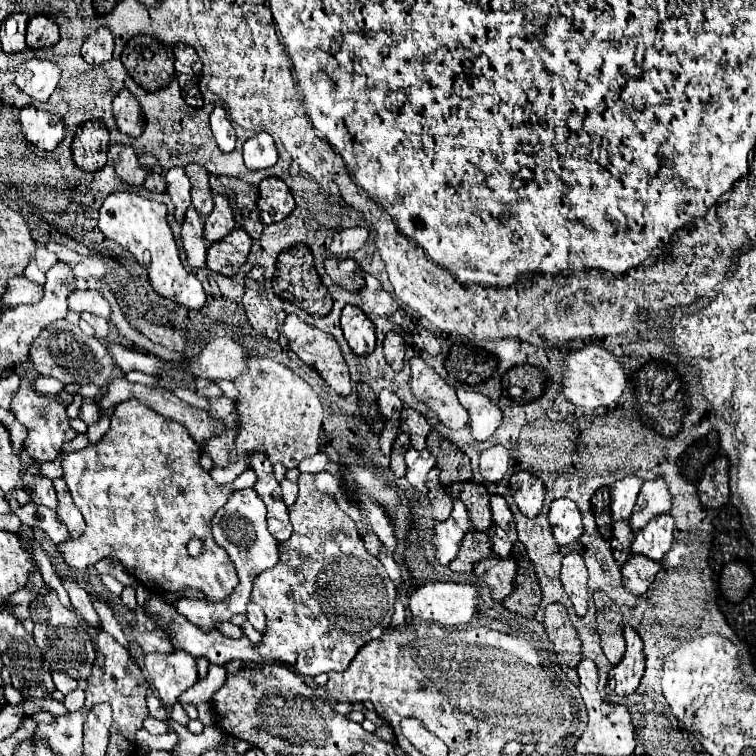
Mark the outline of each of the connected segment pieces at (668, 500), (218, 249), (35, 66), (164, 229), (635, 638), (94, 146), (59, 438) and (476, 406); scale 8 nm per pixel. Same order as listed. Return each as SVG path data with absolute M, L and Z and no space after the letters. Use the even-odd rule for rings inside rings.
M662 477L646 481L640 489L640 497L638 497L634 511L632 511L632 517L630 517L632 529L638 531L654 517L668 513L670 505L672 505L672 495L668 493L666 481Z
M240 227L234 229L224 239L208 247L208 257L206 257L208 269L228 277L234 275L244 265L250 253L250 245L252 245L252 239L248 237L248 233L244 233L244 229Z
M50 59L24 61L16 71L16 85L38 101L48 101L60 79L60 69Z
M116 191L110 193L104 199L104 205L100 207L98 227L106 237L114 239L118 245L130 251L140 261L140 265L146 267L150 283L158 295L168 297L188 309L200 309L206 301L206 293L202 289L202 283L190 271L184 269L166 215L168 211L164 203L140 197L132 191Z
M624 625L624 637L626 637L626 653L618 665L612 667L608 673L608 693L616 695L630 695L638 689L640 679L644 675L644 643L638 631L630 625Z
M86 121L78 127L72 143L74 161L86 171L96 171L106 165L108 147L108 127L102 121Z
M22 381L16 397L12 399L12 411L16 419L28 429L28 437L24 439L24 451L34 459L34 461L54 461L58 457L60 447L66 441L72 441L78 433L70 427L70 417L66 415L66 407L58 403L54 397L38 393L30 381Z
M460 389L458 391L460 405L470 413L472 417L472 435L476 441L486 441L494 435L494 431L502 423L502 411L500 407L486 395Z

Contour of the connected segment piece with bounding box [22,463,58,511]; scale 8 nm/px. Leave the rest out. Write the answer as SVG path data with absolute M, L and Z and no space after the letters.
M32 463L28 467L28 471L22 475L22 487L28 489L28 493L32 495L32 501L38 505L44 505L48 509L56 509L58 501L56 501L56 493L52 487L52 481L46 477L38 475L38 463Z

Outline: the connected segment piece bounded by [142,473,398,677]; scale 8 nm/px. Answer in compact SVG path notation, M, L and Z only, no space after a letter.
M302 473L298 485L298 499L290 507L294 533L288 541L278 543L278 565L256 575L252 583L250 601L264 607L266 613L266 635L262 643L254 647L247 636L227 638L216 629L202 633L174 605L152 595L142 607L144 615L158 623L156 627L172 639L174 649L184 649L214 665L224 665L230 659L266 661L290 665L296 673L314 677L318 673L346 669L364 643L382 637L394 613L398 595L394 583L384 565L364 549L356 523L338 507L332 495L316 489L314 475Z

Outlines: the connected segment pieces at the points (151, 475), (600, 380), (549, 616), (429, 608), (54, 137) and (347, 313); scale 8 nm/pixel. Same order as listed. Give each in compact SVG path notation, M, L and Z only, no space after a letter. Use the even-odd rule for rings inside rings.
M138 401L116 405L110 431L98 443L88 445L82 451L70 451L62 459L62 477L76 501L76 507L82 509L86 531L76 541L62 541L56 545L60 559L72 569L86 569L96 565L102 557L112 557L118 559L132 577L144 583L144 587L150 587L148 591L182 593L184 589L196 589L206 595L208 603L226 601L238 587L238 575L228 553L214 543L210 519L228 501L234 487L214 483L208 471L200 467L198 457L200 447L190 439L190 433L180 423L154 413ZM190 539L204 541L204 549L198 557L188 555L186 545Z
M586 345L584 349L570 353L566 357L566 373L562 383L564 383L564 395L568 401L580 407L596 409L602 405L616 403L624 393L624 389L628 387L628 377L620 359L614 353L610 353L600 345Z
M548 605L544 609L542 625L554 645L552 649L556 649L556 661L560 661L560 669L576 669L578 661L582 659L582 641L568 619L568 611L564 609L564 605Z
M434 581L418 587L410 595L410 609L414 617L420 617L422 621L434 623L438 621L444 627L456 627L456 625L466 625L474 619L478 613L478 593L476 585L466 585L466 583L444 583L444 581Z
M32 105L20 111L20 125L26 139L46 151L52 151L66 137L66 125L62 119L50 111L36 109Z
M346 305L340 317L340 327L344 331L344 337L350 345L350 349L356 355L368 355L374 351L376 345L376 333L374 323L370 317L356 305Z

